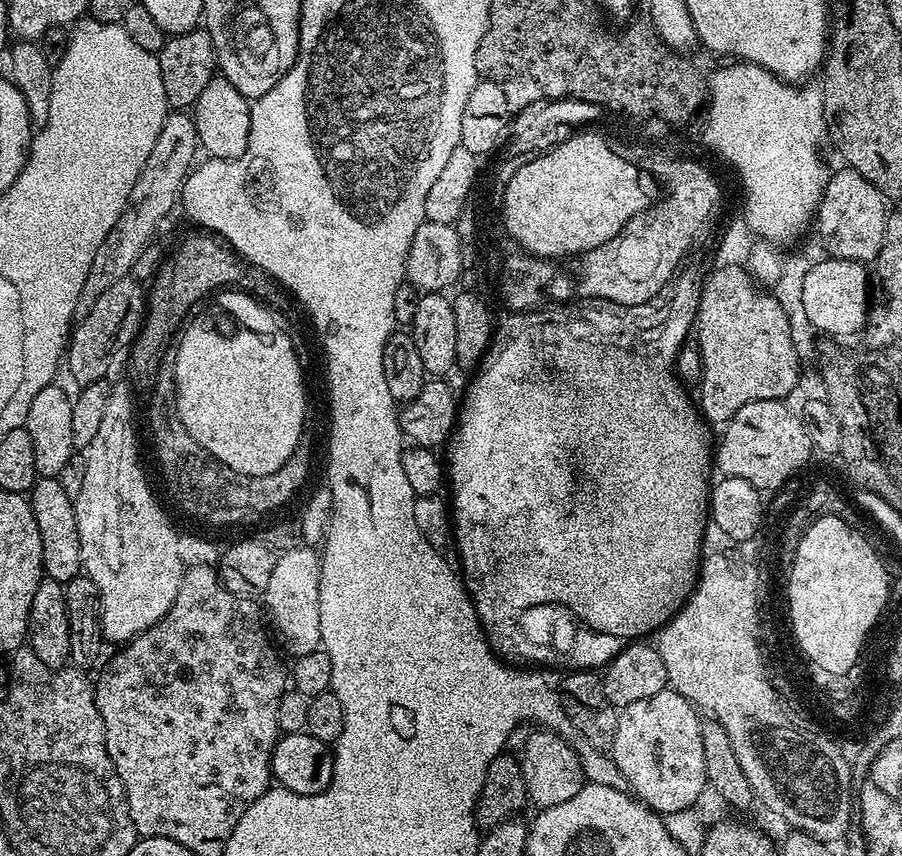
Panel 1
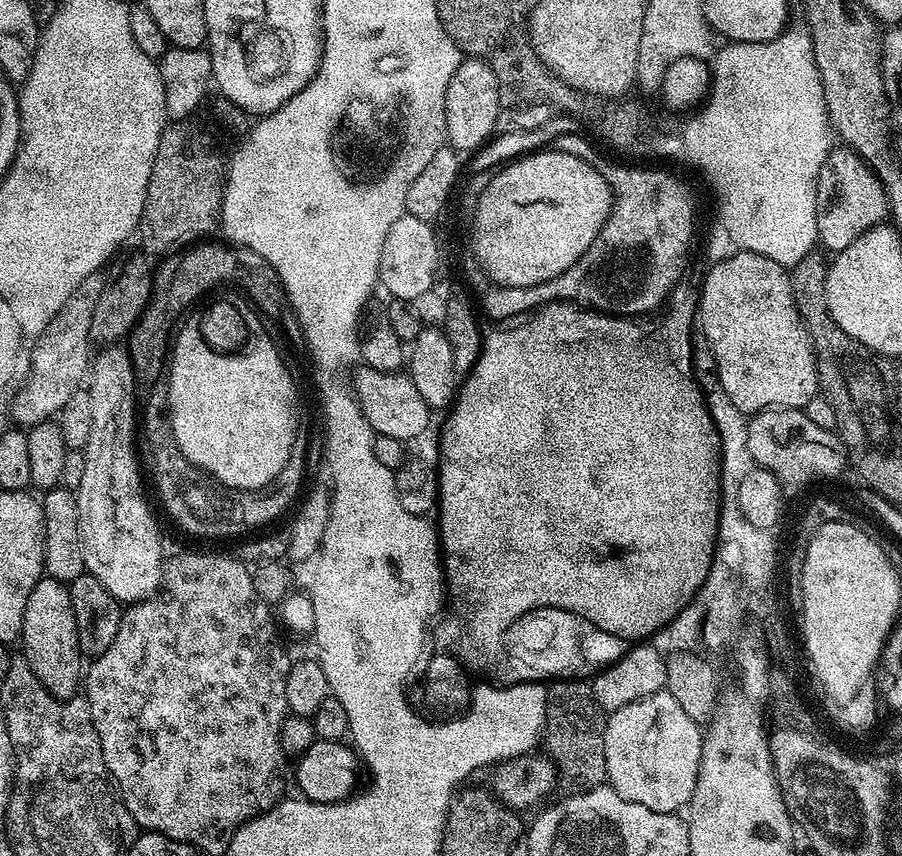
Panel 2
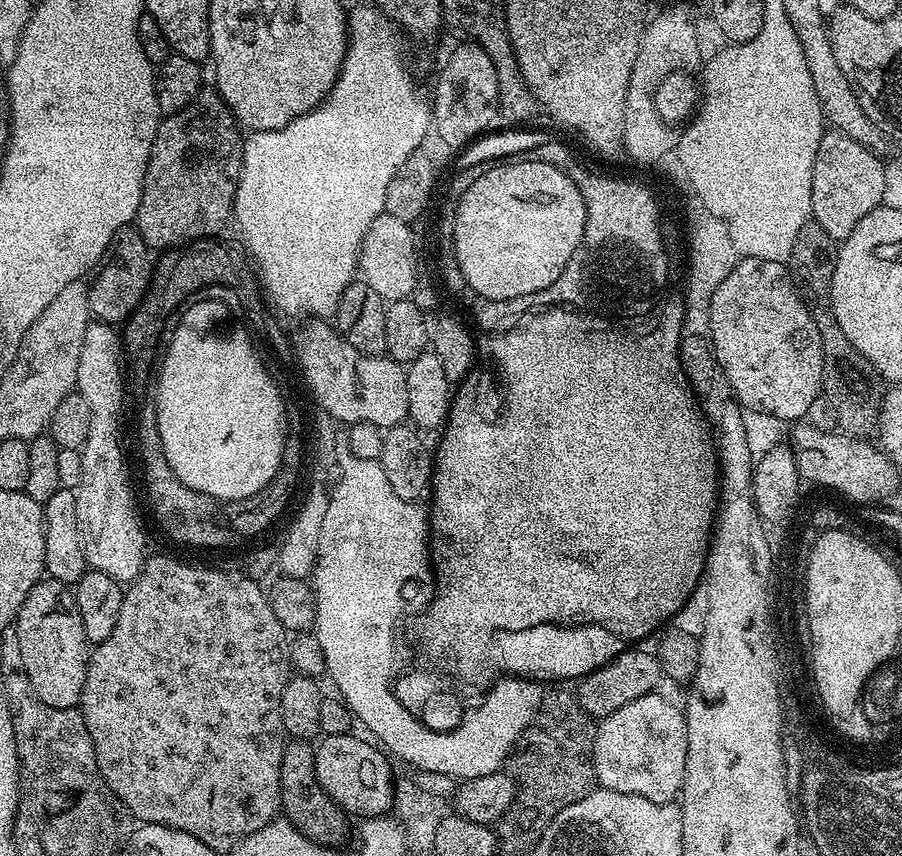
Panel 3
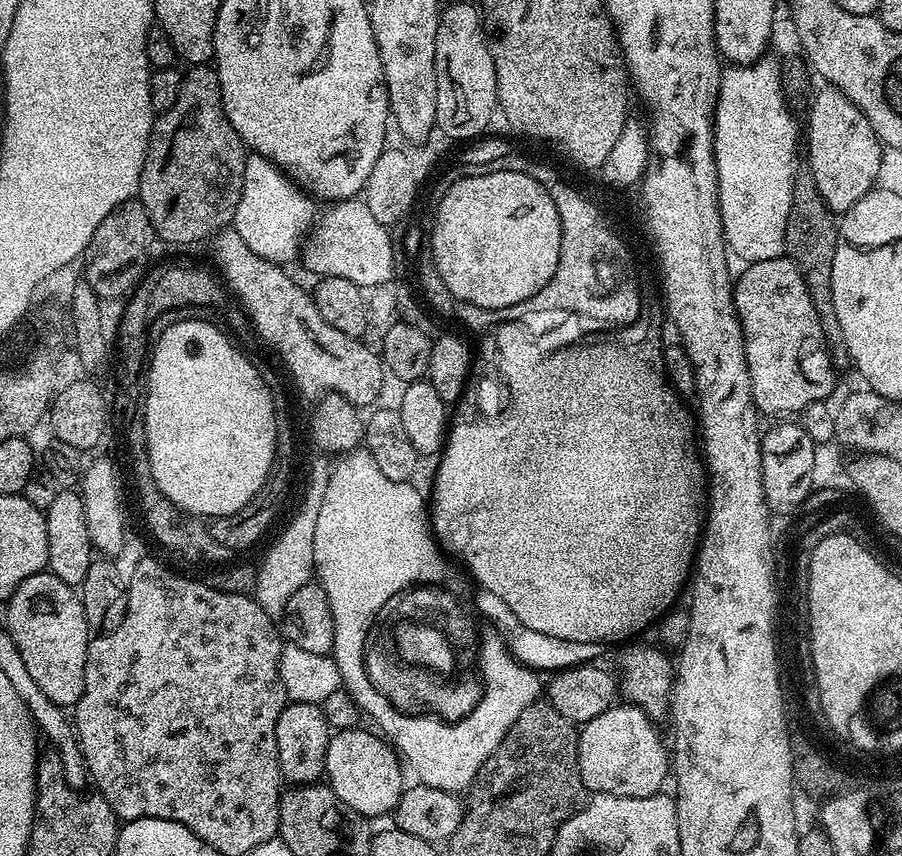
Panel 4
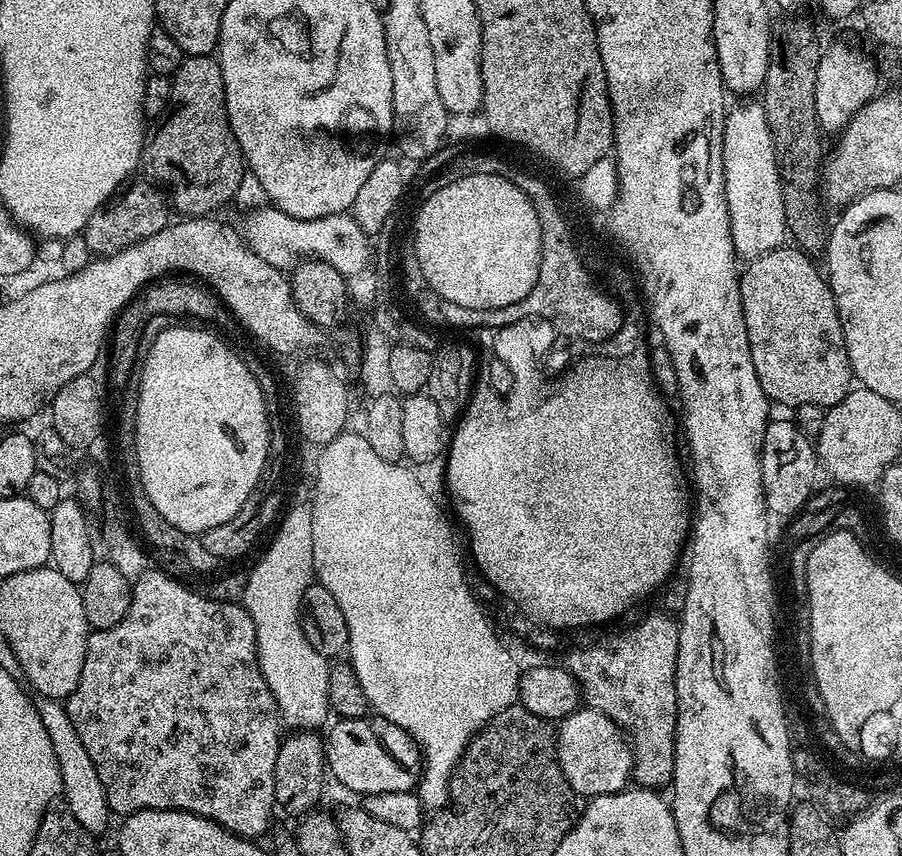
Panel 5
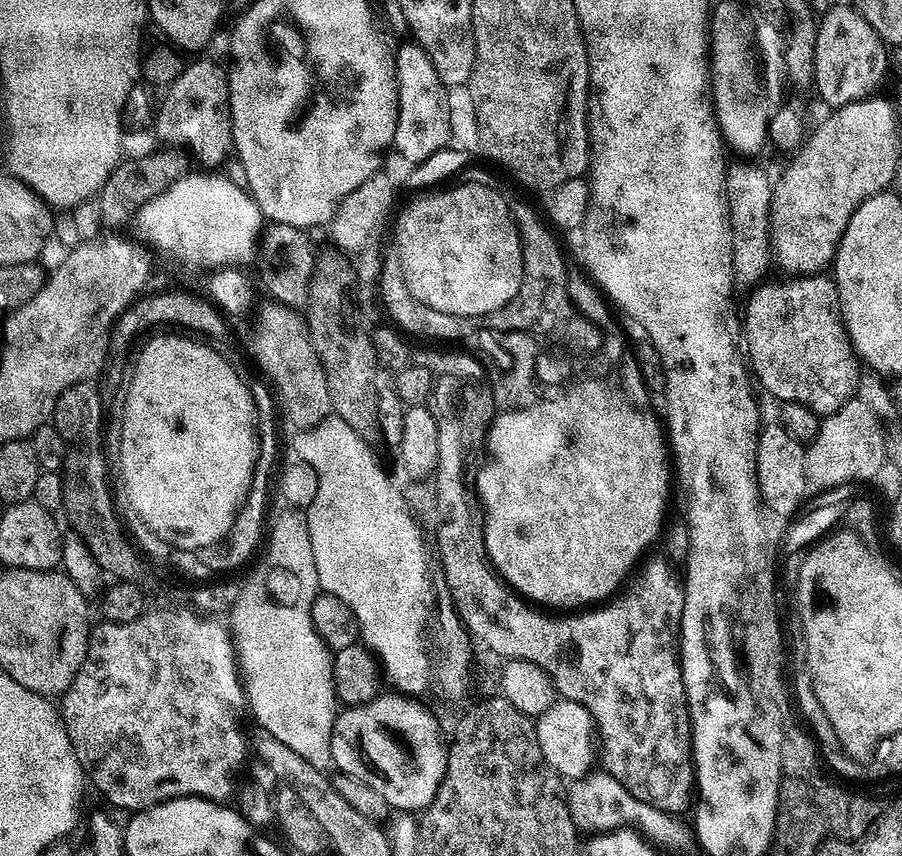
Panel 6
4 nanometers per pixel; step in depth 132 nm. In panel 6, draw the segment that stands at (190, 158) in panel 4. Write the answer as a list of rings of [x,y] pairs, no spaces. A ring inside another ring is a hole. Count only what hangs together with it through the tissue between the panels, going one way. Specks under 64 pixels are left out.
[[[196,64],[191,68],[192,65],[183,79],[169,84],[163,93],[164,105],[161,108],[159,105],[154,112],[154,129],[157,138],[168,143],[165,145],[187,146],[191,155],[204,163],[201,165],[205,169],[216,170],[233,151],[228,78],[224,74],[212,76],[212,68],[208,64]],[[184,96],[188,99],[188,108],[184,108]]]

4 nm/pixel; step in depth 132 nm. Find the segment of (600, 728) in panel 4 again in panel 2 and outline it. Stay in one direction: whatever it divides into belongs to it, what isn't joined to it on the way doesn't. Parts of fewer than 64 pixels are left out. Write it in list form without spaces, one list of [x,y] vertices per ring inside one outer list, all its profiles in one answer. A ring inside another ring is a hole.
[[[668,691],[655,692],[622,710],[611,713],[604,726],[604,753],[606,754],[607,783],[626,802],[638,802],[646,810],[679,813],[680,807],[691,805],[694,786],[698,782],[698,766],[702,762],[705,737],[700,736],[701,725],[694,723],[678,706]]]

